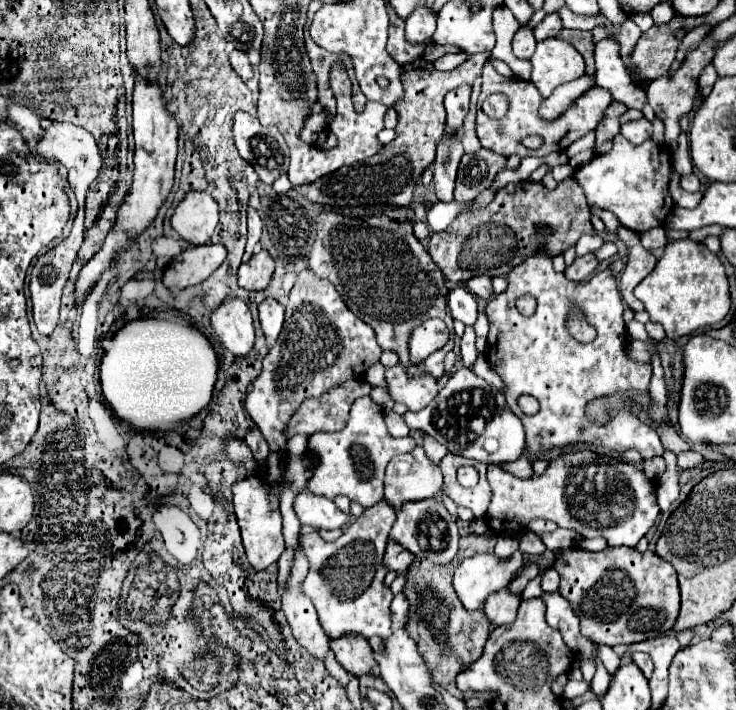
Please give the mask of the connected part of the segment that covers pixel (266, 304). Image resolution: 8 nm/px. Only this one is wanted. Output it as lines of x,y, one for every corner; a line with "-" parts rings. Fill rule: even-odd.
264,298
258,306
258,314
260,314
260,324
262,324
262,332
266,336
266,340
272,344
284,324
284,308
274,300
274,298

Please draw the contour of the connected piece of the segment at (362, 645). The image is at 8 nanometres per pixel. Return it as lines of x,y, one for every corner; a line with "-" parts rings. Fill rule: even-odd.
344,634
336,638
334,652
338,662
354,676
362,676
370,670
376,670
372,648
368,646
368,640
358,634

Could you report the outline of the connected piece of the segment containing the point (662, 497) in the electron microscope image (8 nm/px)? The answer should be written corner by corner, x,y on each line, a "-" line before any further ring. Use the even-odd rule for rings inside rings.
666,450
664,452
664,460
668,464
668,470
664,472
664,476
660,478
660,486
658,486
658,504
660,510
668,510
672,506
672,502
678,498
680,494
680,486
678,486
678,472
676,472
676,454

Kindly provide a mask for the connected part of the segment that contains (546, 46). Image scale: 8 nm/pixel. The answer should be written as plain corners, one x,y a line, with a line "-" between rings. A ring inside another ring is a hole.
546,38
538,42
530,62
534,66
532,84
538,88
542,98
548,98
556,86
584,76
586,68
582,54
558,38

